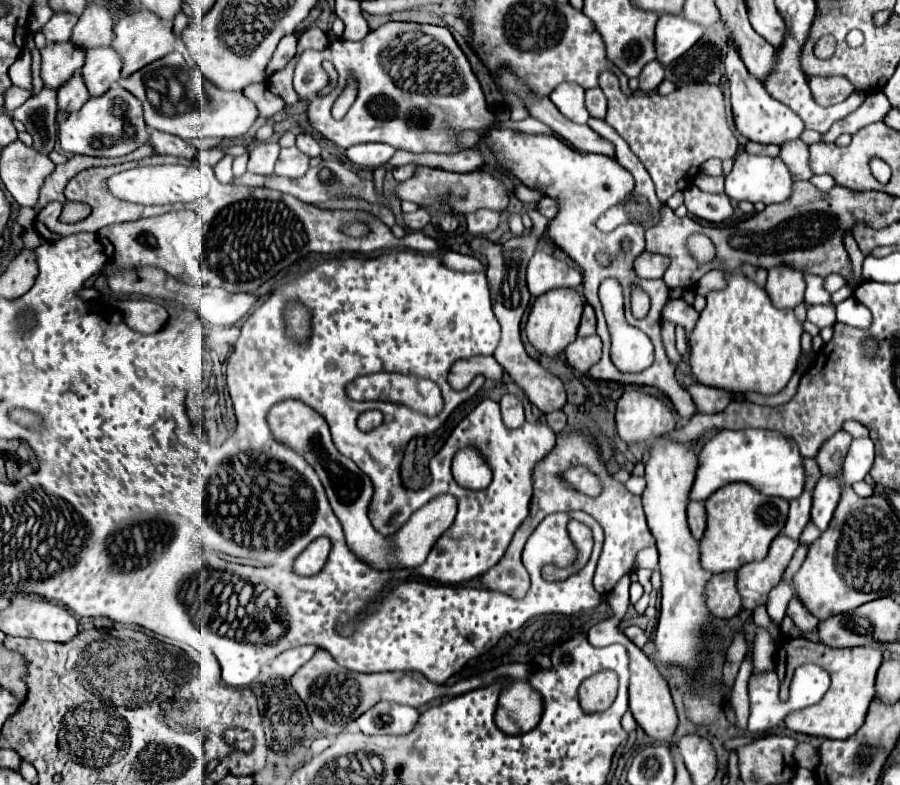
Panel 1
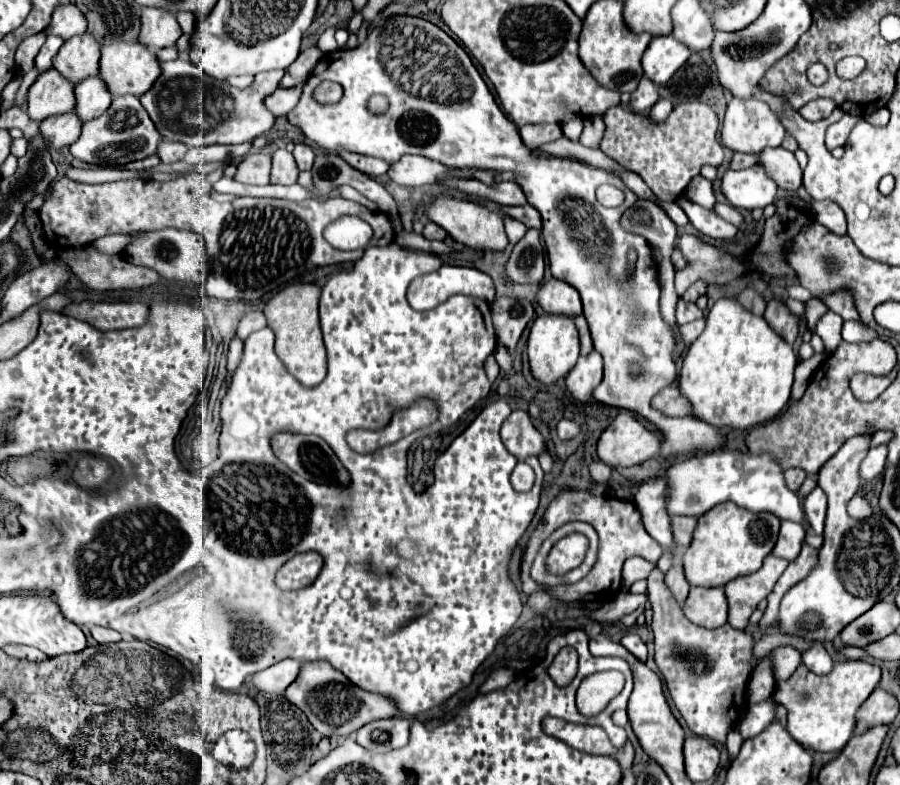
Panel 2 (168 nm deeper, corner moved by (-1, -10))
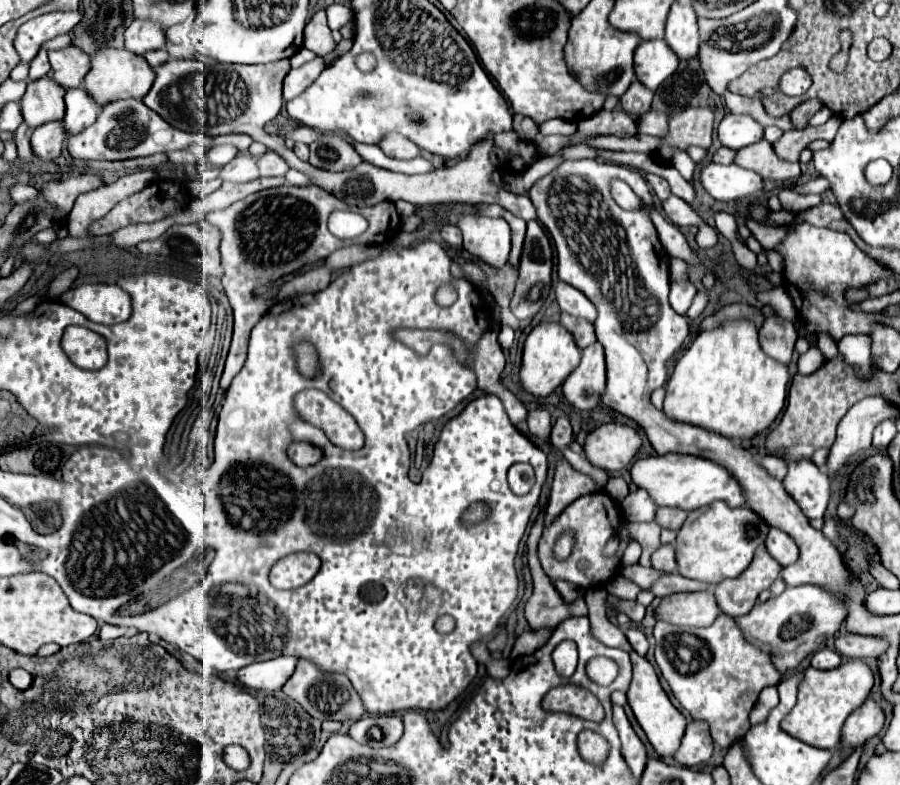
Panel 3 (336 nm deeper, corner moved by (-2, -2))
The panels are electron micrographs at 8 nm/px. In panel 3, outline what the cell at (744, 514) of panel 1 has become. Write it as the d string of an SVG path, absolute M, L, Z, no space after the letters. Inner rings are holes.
M714 501L704 509L700 507L696 511L690 511L676 537L678 573L710 585L718 585L728 577L738 577L750 567L754 553L766 541L768 531L770 525L762 521L762 517L750 507L732 509L724 501Z

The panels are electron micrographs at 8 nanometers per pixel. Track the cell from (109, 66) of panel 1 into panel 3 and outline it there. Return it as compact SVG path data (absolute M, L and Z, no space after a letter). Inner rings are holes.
M80 85L66 91L66 115L64 125L68 135L80 133L88 125L92 125L102 111L102 105L98 105L90 93Z

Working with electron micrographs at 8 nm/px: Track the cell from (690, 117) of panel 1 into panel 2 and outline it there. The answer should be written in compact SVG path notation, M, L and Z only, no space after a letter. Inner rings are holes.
M699 101L677 105L665 123L651 123L645 115L637 115L623 107L611 107L603 117L607 131L601 141L601 151L619 165L641 175L649 189L661 201L675 201L687 183L699 175L703 165L719 167L723 161L723 145L717 139L717 113Z

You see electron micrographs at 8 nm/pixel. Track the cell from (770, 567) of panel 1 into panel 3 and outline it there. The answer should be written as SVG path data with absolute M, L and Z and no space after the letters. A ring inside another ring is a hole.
M758 547L752 565L740 577L724 579L716 585L714 595L720 609L730 617L750 613L758 595L778 579L780 569L782 565L766 551L766 547Z

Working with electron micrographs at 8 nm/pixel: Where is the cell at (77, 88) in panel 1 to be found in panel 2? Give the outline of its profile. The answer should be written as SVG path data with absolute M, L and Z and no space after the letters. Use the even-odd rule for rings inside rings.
M71 111L65 115L47 117L39 125L39 131L43 137L47 137L49 149L61 149L61 147L69 147L73 141L77 141L77 137L81 133L81 121Z

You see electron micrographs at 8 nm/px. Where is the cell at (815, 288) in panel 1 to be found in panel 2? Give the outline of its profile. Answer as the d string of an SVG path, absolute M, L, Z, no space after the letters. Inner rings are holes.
M791 283L791 285L787 287L787 293L789 293L789 297L799 299L799 301L803 301L803 303L811 299L811 293L809 293L805 287L801 287L799 283Z

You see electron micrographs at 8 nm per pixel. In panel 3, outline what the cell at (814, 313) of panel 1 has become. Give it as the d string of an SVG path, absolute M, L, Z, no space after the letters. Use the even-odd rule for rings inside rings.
M814 341L814 343L810 345L810 349L808 349L804 355L800 355L798 371L800 371L802 375L810 375L810 373L814 373L822 363L824 363L824 355L822 355L822 351L818 349L818 345L816 345L816 341Z

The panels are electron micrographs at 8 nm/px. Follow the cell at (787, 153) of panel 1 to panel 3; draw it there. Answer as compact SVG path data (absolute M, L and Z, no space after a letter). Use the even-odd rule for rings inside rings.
M766 139L738 149L734 163L746 169L754 169L756 173L762 173L762 177L772 181L794 181L800 177L800 165L782 161L776 155L772 143L768 143Z

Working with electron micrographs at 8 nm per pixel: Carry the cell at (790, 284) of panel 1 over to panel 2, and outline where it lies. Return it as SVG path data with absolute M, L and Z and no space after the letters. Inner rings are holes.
M771 299L771 301L767 303L765 321L767 321L769 327L771 327L783 341L787 341L789 345L793 345L793 343L797 341L797 335L799 335L797 319L791 315L791 311L787 309L787 305L785 305L783 301Z

